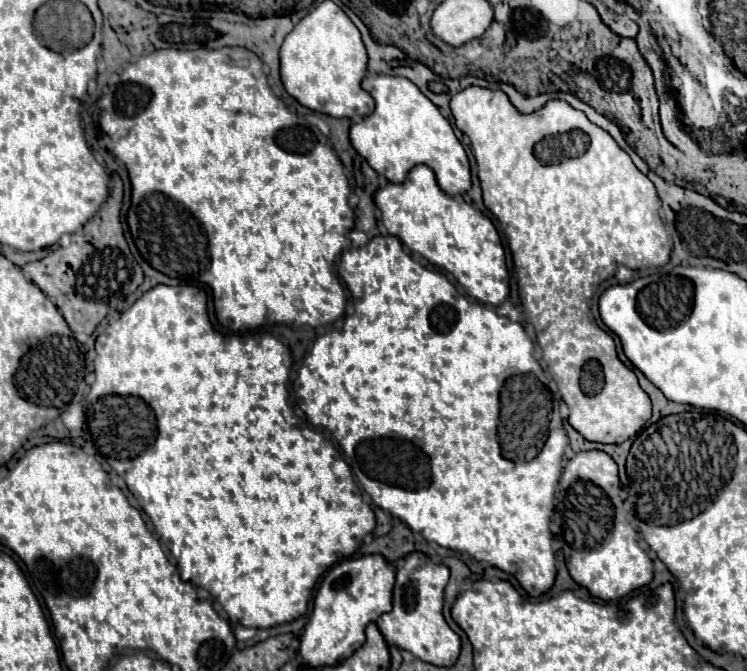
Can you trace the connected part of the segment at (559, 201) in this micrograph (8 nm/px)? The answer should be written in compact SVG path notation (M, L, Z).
M467 87L463 91L459 91L457 95L453 95L451 99L451 111L455 117L455 125L469 137L471 141L471 149L477 161L477 177L483 189L483 203L485 207L497 217L501 231L507 237L511 255L513 255L513 267L515 267L515 275L517 275L517 285L519 285L519 299L523 305L523 313L525 313L525 321L529 325L535 327L535 335L537 335L537 343L543 349L543 359L547 363L547 373L553 377L553 381L559 387L559 393L563 397L563 401L569 407L569 425L581 433L587 441L593 443L613 443L613 445L621 445L623 441L627 441L629 437L633 437L635 433L639 433L643 429L643 425L649 421L651 417L651 401L647 397L647 393L639 387L637 377L631 369L627 369L615 351L615 341L609 333L601 331L595 321L589 315L589 299L593 295L593 289L605 281L607 277L611 277L619 265L625 265L629 269L643 269L643 267L661 267L669 261L669 253L671 253L671 241L669 235L663 227L663 221L659 217L659 197L655 191L655 185L633 165L631 157L613 141L613 137L609 137L609 133L605 133L601 127L593 125L581 111L573 109L571 105L567 105L565 101L549 101L543 109L535 111L533 115L521 115L507 99L505 93L501 91L491 91L491 89L481 89L481 87Z

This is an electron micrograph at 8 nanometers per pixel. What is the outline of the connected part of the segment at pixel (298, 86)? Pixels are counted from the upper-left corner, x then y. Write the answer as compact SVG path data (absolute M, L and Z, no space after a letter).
M323 1L295 25L281 45L279 63L285 91L303 107L351 121L363 119L373 111L373 97L361 89L361 79L367 71L361 33L333 1Z

